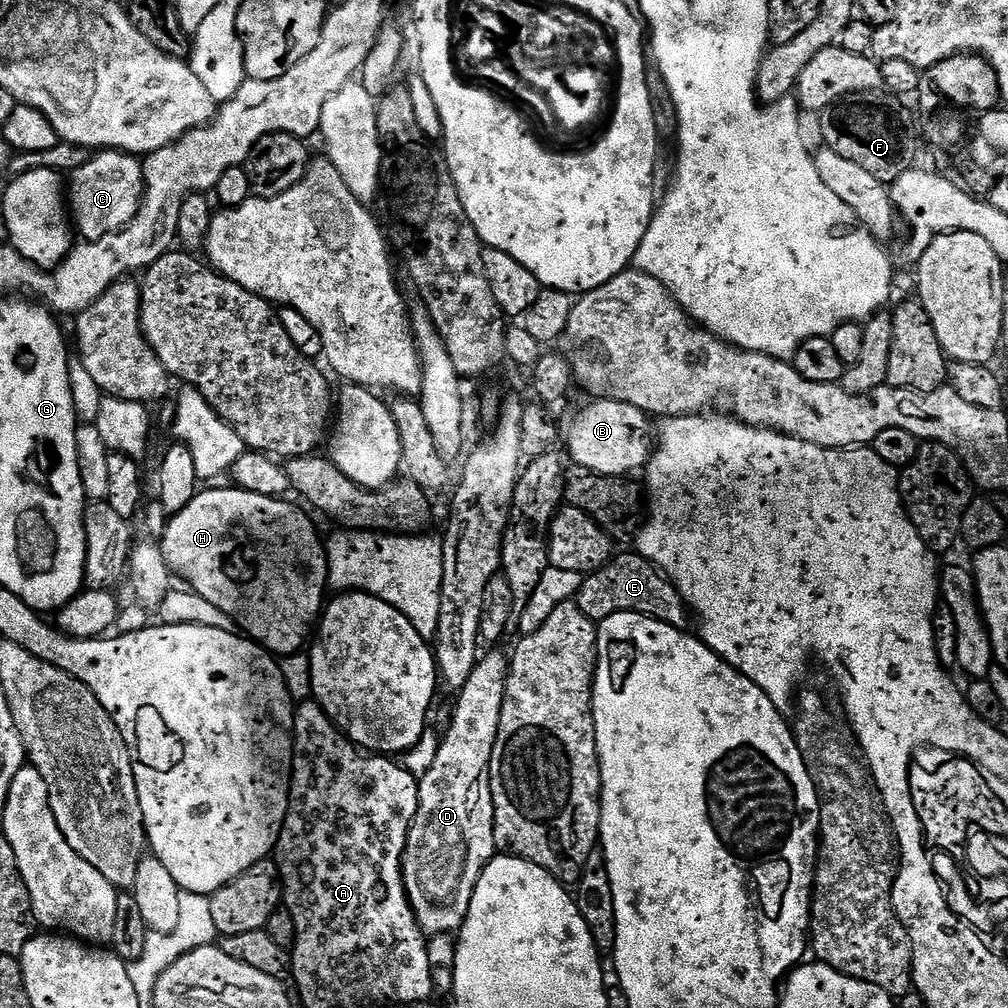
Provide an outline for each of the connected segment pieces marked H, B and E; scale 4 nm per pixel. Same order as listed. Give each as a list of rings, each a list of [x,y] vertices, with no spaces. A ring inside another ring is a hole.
[[[235,486],[228,489],[210,490],[209,492],[197,491],[196,497],[190,502],[190,506],[186,506],[186,510],[175,513],[167,521],[162,539],[159,541],[162,554],[166,558],[168,568],[172,571],[173,577],[180,576],[185,585],[191,591],[197,592],[202,598],[206,598],[206,602],[210,602],[210,606],[218,606],[218,610],[222,610],[222,614],[228,617],[229,621],[243,635],[253,639],[261,648],[275,654],[280,658],[297,655],[301,651],[300,648],[304,644],[304,639],[313,631],[314,625],[319,621],[322,615],[322,609],[326,604],[326,595],[329,591],[328,587],[328,554],[326,551],[325,541],[320,540],[320,536],[316,533],[314,525],[308,521],[308,516],[304,512],[299,512],[289,501],[284,498],[275,496],[263,496],[262,494],[250,494],[244,492],[241,488]]]
[[[596,398],[588,403],[592,404],[586,405],[568,424],[568,456],[577,464],[577,469],[592,472],[595,476],[610,477],[639,473],[648,463],[654,447],[654,424],[648,413],[638,410],[638,406],[617,400]]]
[[[635,550],[624,552],[621,556],[613,555],[608,563],[595,572],[587,573],[582,586],[576,592],[574,603],[582,610],[582,614],[586,614],[586,618],[593,622],[610,618],[610,614],[637,612],[675,628],[689,627],[690,609],[680,596],[680,591],[655,564],[651,564]]]

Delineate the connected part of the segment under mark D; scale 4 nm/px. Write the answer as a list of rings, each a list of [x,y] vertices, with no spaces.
[[[492,650],[489,656],[481,655],[477,659],[470,678],[466,678],[466,686],[459,689],[456,709],[452,712],[452,721],[448,724],[448,733],[432,760],[425,776],[419,777],[420,801],[418,814],[414,814],[414,822],[408,831],[408,841],[404,851],[402,874],[404,889],[412,907],[420,930],[425,934],[431,932],[455,933],[464,925],[466,914],[470,910],[470,898],[474,898],[474,886],[478,886],[478,878],[493,856],[497,855],[494,838],[494,798],[488,781],[490,758],[494,750],[494,738],[498,738],[498,722],[502,714],[504,687],[508,681],[507,655]]]

